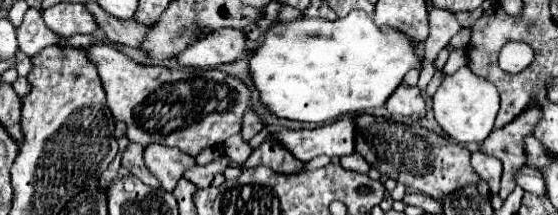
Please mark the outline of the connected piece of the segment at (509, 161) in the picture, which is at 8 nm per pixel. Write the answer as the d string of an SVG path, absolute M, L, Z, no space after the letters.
M528 107L526 113L522 113L512 123L494 129L494 133L490 133L490 137L486 137L486 141L480 145L482 153L498 157L504 163L502 187L498 193L502 199L506 199L514 191L514 173L526 161L524 135L532 133L538 119L540 119L540 111L536 107Z

